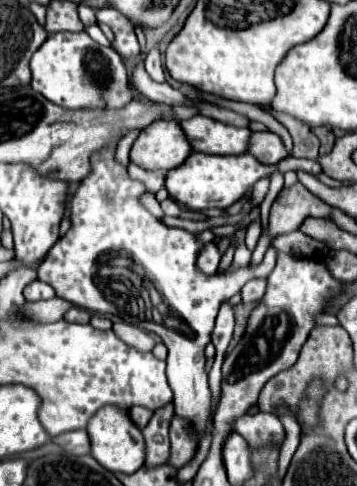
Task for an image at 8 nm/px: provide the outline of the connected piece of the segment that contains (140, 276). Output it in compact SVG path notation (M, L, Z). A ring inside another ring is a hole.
M111 142L91 158L91 172L85 180L81 180L79 188L71 196L71 228L69 232L59 238L53 248L47 252L45 260L39 266L39 280L53 286L59 298L69 300L75 306L87 308L91 312L99 314L115 314L121 316L125 322L133 326L141 326L143 330L155 332L163 344L169 350L167 356L167 380L175 394L175 414L181 418L191 420L197 424L199 436L205 430L209 408L211 408L211 392L207 384L207 372L205 372L205 346L211 340L211 330L215 324L215 316L225 300L239 294L241 286L251 278L267 278L269 272L275 268L277 262L277 248L269 248L263 262L257 268L241 268L231 274L203 274L197 268L197 256L203 250L203 242L197 240L197 234L165 226L159 218L155 218L143 204L141 196L147 192L147 188L139 182L129 178L129 172L123 164L115 160L117 144ZM151 288L155 288L161 296L161 304L151 302Z

